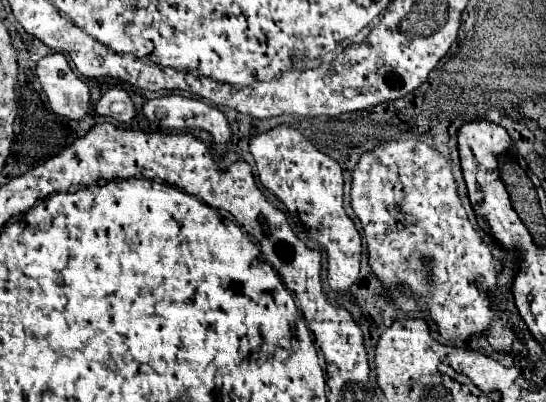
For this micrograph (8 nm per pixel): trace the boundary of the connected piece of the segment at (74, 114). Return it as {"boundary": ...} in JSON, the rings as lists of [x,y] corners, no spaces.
{"boundary":[[[61,52],[43,56],[37,62],[37,76],[55,114],[81,120],[89,112],[89,88],[75,76]]]}

